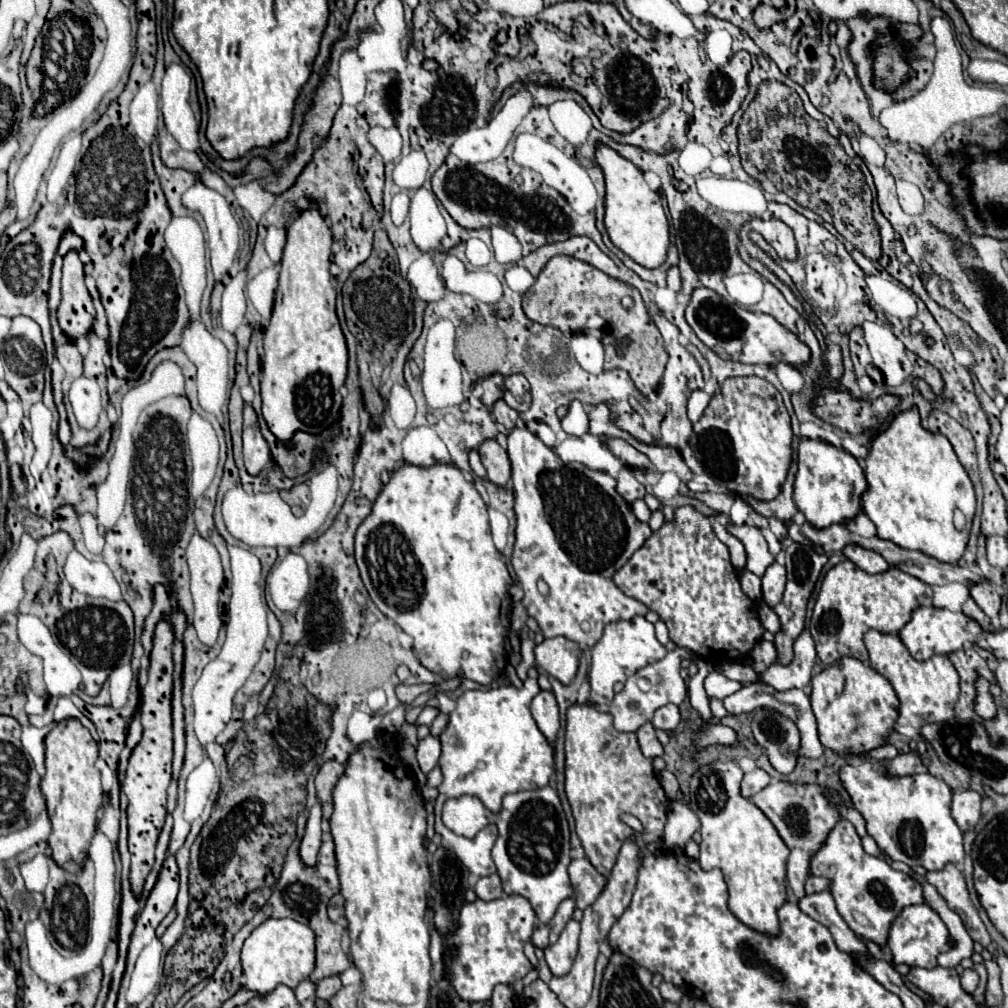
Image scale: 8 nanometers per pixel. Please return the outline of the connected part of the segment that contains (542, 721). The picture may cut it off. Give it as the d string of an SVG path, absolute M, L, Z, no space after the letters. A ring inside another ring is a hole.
M540 692L532 700L532 718L538 726L538 730L544 734L544 738L552 744L556 740L558 728L560 728L560 718L558 718L558 708L556 708L556 698L552 692Z

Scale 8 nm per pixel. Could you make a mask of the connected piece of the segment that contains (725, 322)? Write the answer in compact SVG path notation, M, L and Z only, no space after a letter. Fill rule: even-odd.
M708 288L694 290L692 300L686 308L686 320L696 336L724 360L734 360L742 364L776 364L776 350L782 352L782 362L786 362L788 366L802 366L810 360L810 348L772 316L744 310L738 304L728 304L722 296Z

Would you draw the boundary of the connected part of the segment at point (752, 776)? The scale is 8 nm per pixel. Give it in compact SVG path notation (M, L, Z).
M756 768L756 770L748 772L748 774L744 774L744 778L740 782L740 794L744 798L752 798L756 792L760 792L762 788L768 786L768 780L770 780L770 776L764 770Z

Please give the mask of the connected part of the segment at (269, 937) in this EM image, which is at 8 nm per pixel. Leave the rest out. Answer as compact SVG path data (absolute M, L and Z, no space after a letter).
M268 918L246 938L242 946L242 970L246 988L256 994L268 994L278 984L294 990L314 970L314 932L306 924L290 918Z

